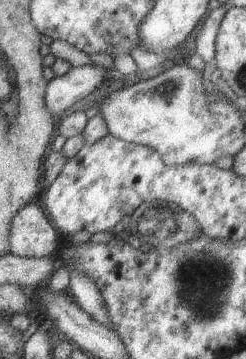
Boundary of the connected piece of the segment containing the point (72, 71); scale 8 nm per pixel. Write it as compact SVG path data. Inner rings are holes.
M92 65L71 67L63 76L48 81L45 108L51 116L57 117L78 100L83 100L98 90L109 76L110 70Z

